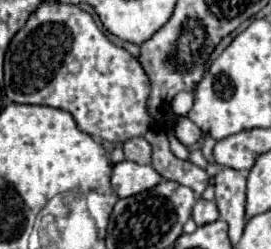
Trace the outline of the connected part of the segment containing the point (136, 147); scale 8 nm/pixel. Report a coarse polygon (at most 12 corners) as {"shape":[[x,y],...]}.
{"shape":[[145,138],[123,144],[125,158],[151,164],[151,146]]}

